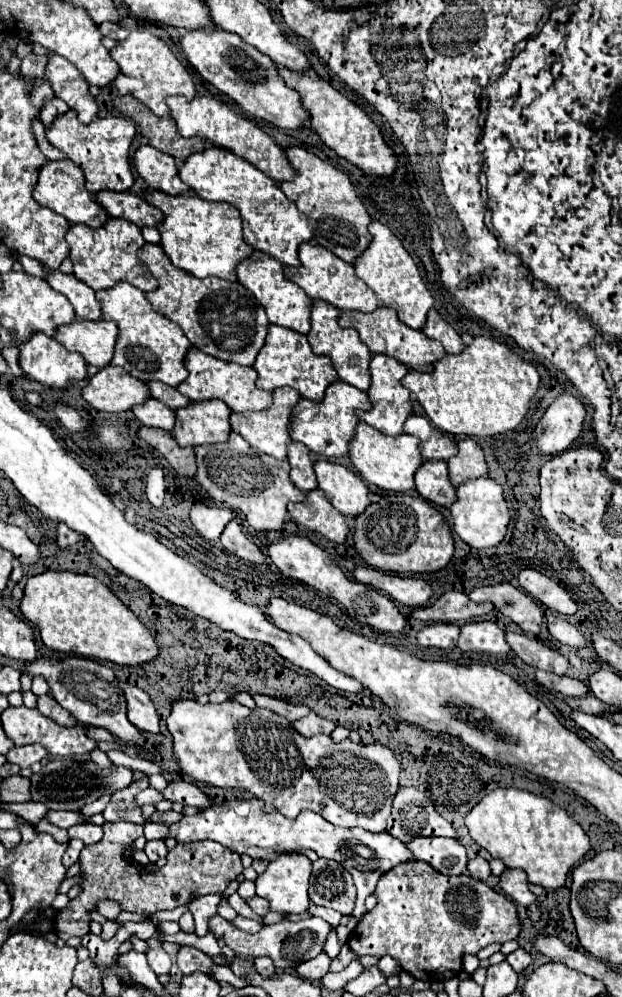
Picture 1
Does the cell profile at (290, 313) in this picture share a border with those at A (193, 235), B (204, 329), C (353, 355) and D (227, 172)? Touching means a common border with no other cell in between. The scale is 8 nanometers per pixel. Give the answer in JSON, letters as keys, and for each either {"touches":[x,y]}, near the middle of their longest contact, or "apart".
{"A":{"touches":[239,262]},"B":{"touches":[255,298]},"C":{"touches":[309,317]},"D":{"touches":[270,256]}}

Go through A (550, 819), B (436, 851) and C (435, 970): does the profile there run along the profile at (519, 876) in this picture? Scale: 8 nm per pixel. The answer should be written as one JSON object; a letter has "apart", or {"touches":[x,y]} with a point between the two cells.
{"A":{"touches":[522,870]},"B":"apart","C":{"touches":[509,899]}}

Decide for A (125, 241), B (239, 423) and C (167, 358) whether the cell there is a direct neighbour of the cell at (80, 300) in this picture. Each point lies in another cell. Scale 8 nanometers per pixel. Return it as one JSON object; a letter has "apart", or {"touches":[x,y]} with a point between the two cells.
{"A":{"touches":[83,282]},"B":"apart","C":{"touches":[99,304]}}

